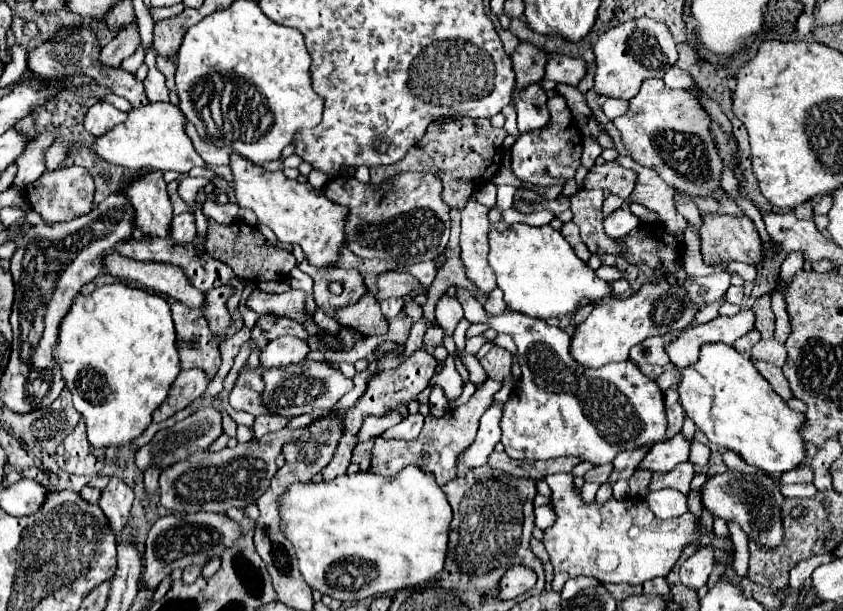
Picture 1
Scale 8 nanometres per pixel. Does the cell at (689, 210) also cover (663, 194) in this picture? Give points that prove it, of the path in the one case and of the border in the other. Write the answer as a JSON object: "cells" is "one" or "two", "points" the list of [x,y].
{"cells":"two","points":[[676,193],[674,198],[675,209],[678,211],[678,214],[684,216],[684,218],[686,218],[686,220],[689,223]]}

